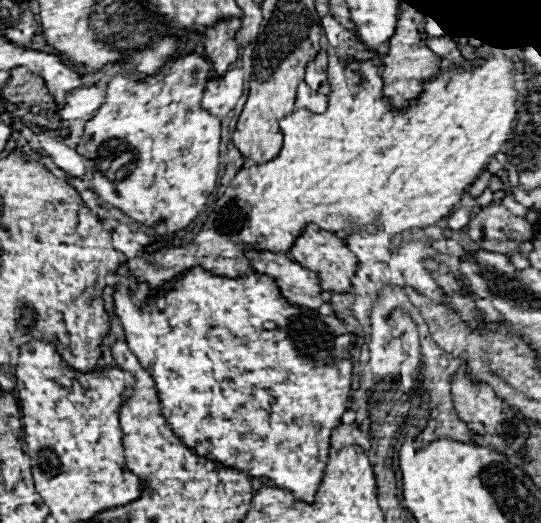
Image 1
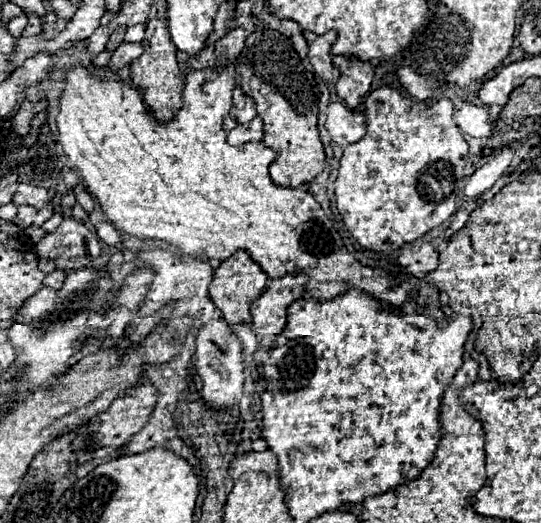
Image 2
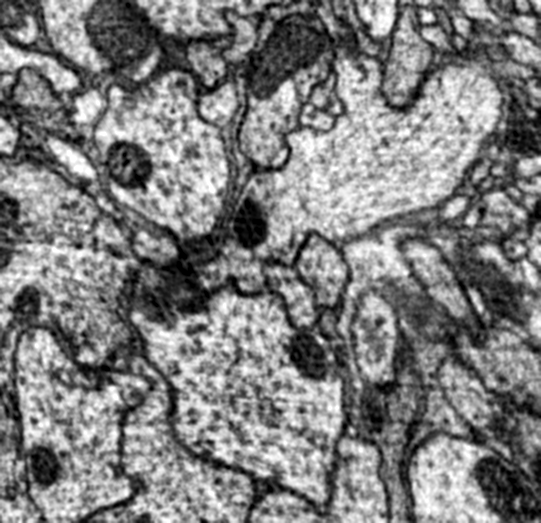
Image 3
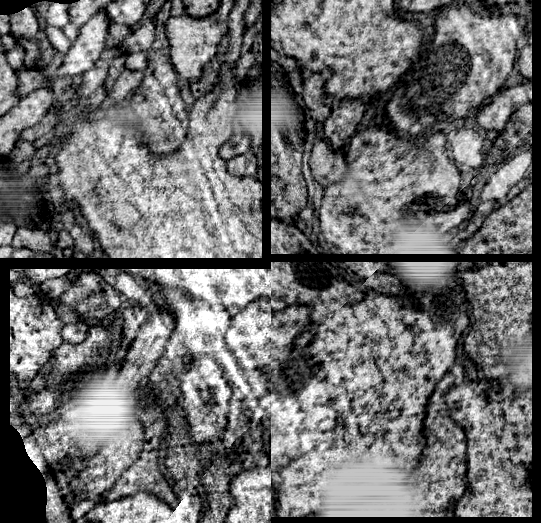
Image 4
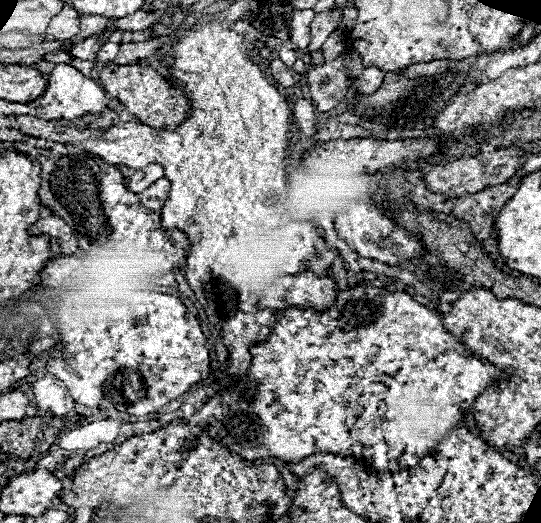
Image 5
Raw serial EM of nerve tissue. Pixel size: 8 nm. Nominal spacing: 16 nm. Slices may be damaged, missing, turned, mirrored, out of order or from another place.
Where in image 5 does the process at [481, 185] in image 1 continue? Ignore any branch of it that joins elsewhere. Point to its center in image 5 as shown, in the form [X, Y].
[283, 76]

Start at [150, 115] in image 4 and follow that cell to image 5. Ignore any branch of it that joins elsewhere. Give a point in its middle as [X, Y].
[148, 98]

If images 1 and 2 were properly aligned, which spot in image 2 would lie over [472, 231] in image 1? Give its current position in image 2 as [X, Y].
[95, 246]

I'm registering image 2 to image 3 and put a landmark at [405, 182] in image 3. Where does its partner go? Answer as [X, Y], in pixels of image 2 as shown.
[152, 204]

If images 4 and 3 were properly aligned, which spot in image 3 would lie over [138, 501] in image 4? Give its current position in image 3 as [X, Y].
[445, 443]

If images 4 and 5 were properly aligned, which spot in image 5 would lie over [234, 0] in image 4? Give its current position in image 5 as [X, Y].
[11, 114]

